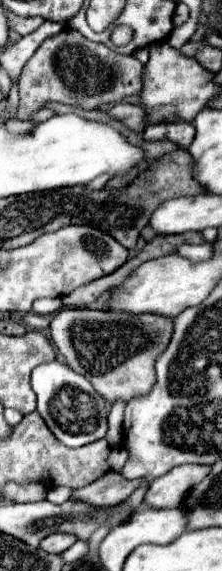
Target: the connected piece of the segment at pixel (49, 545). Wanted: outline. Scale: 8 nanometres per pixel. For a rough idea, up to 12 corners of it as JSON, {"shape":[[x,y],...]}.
{"shape":[[52,533],[40,543],[42,551],[62,553],[76,537]]}

